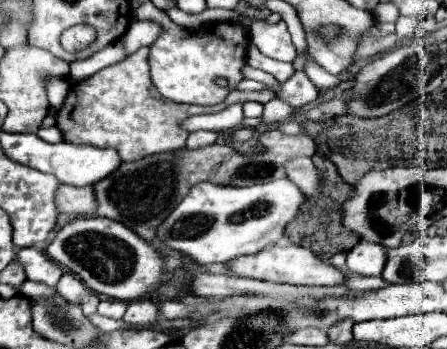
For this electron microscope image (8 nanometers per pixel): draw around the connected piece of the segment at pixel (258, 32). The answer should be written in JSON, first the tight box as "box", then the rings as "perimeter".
{"box":[250,20,296,62],"perimeter":[[[254,20],[250,28],[250,40],[258,46],[258,50],[274,60],[292,62],[296,58],[296,48],[292,44],[286,22],[278,22],[268,26],[264,20]]]}

